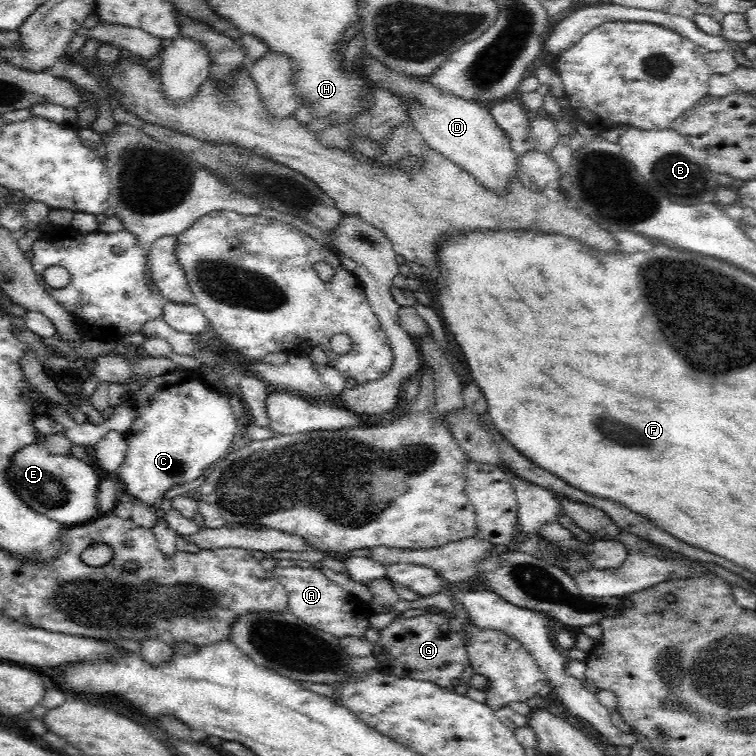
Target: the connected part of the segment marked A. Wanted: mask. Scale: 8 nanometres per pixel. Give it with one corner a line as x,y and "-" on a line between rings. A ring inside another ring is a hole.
270,555
260,560
260,563
265,570
273,571
276,578
288,591
287,610
306,624
339,639
345,636
364,637
364,632
370,628
368,618
372,616
372,611
370,611
368,604
343,590
338,584
328,579
320,569
298,566
278,567
276,566
277,561

